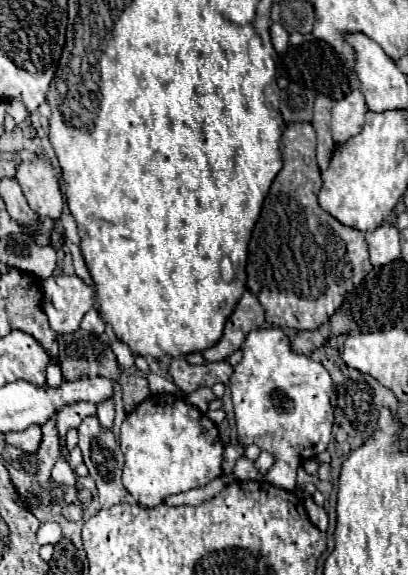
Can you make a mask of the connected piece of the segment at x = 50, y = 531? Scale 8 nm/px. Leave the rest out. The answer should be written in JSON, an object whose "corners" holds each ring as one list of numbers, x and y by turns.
{"corners":[[46,521,38,527,38,533,36,533,37,541,41,546,46,545,46,543,58,543,62,539,62,529,58,523,54,521]]}

